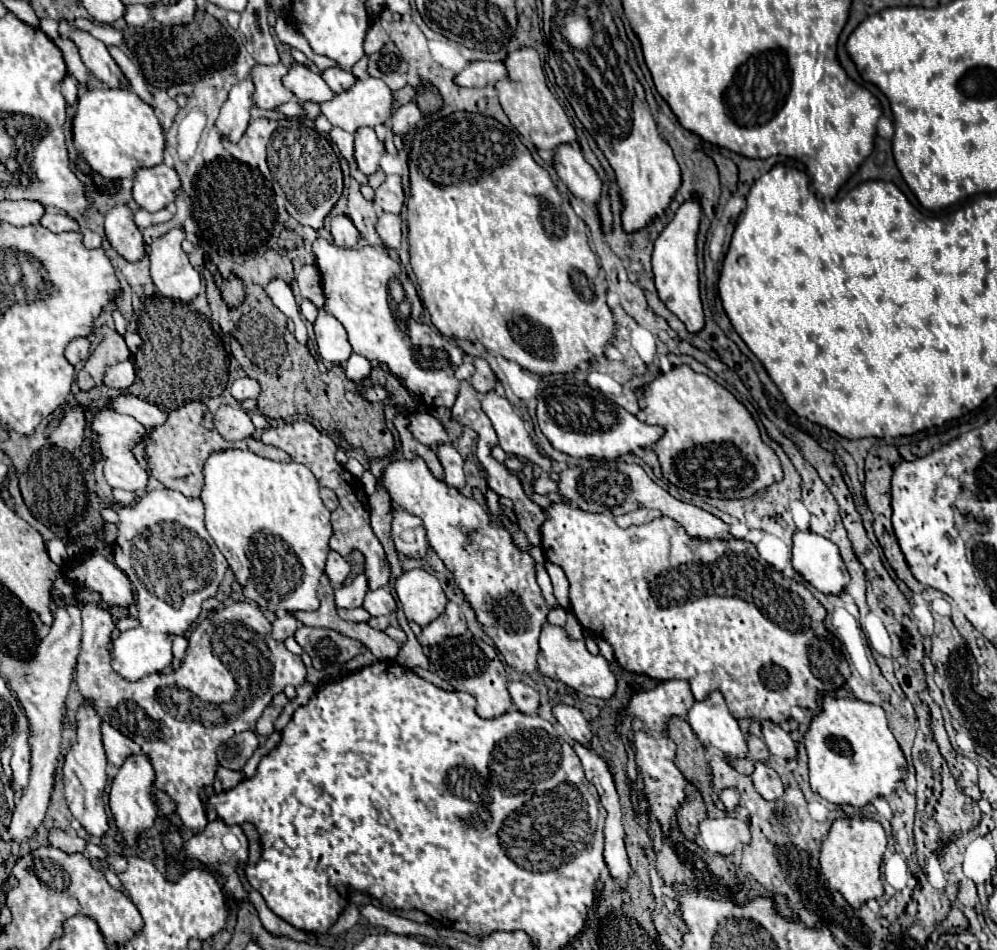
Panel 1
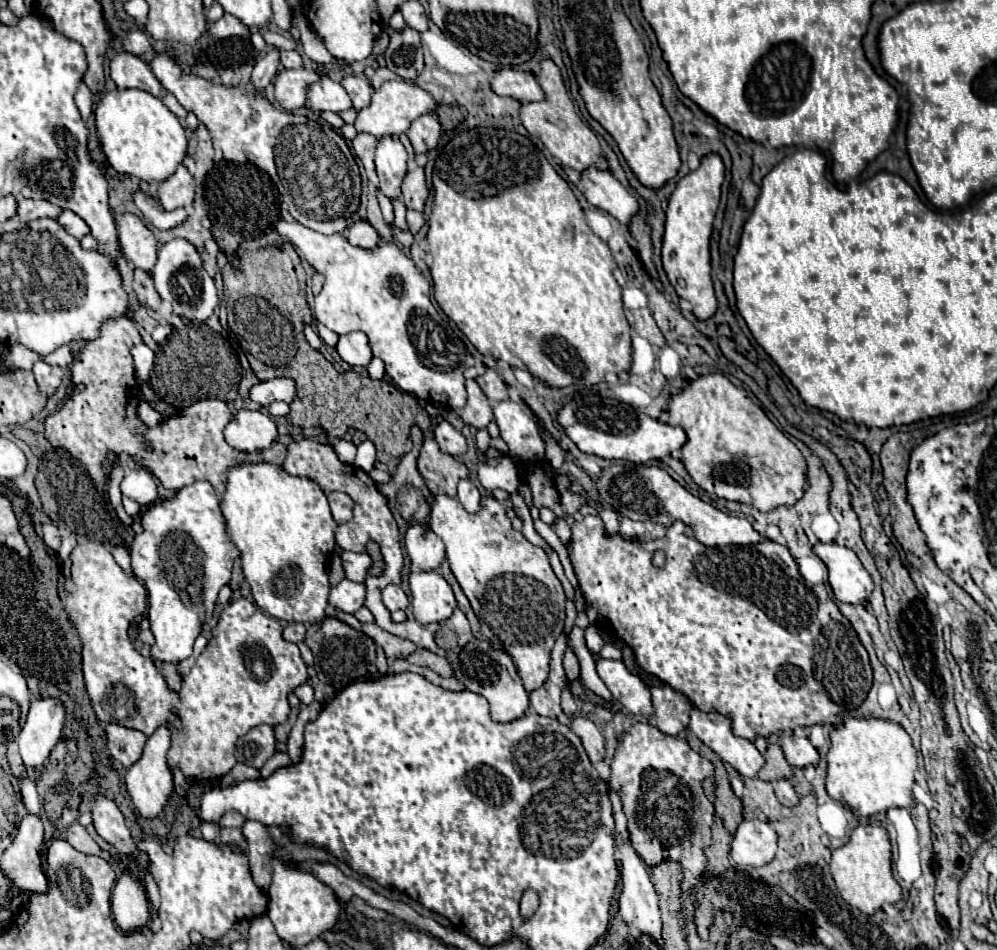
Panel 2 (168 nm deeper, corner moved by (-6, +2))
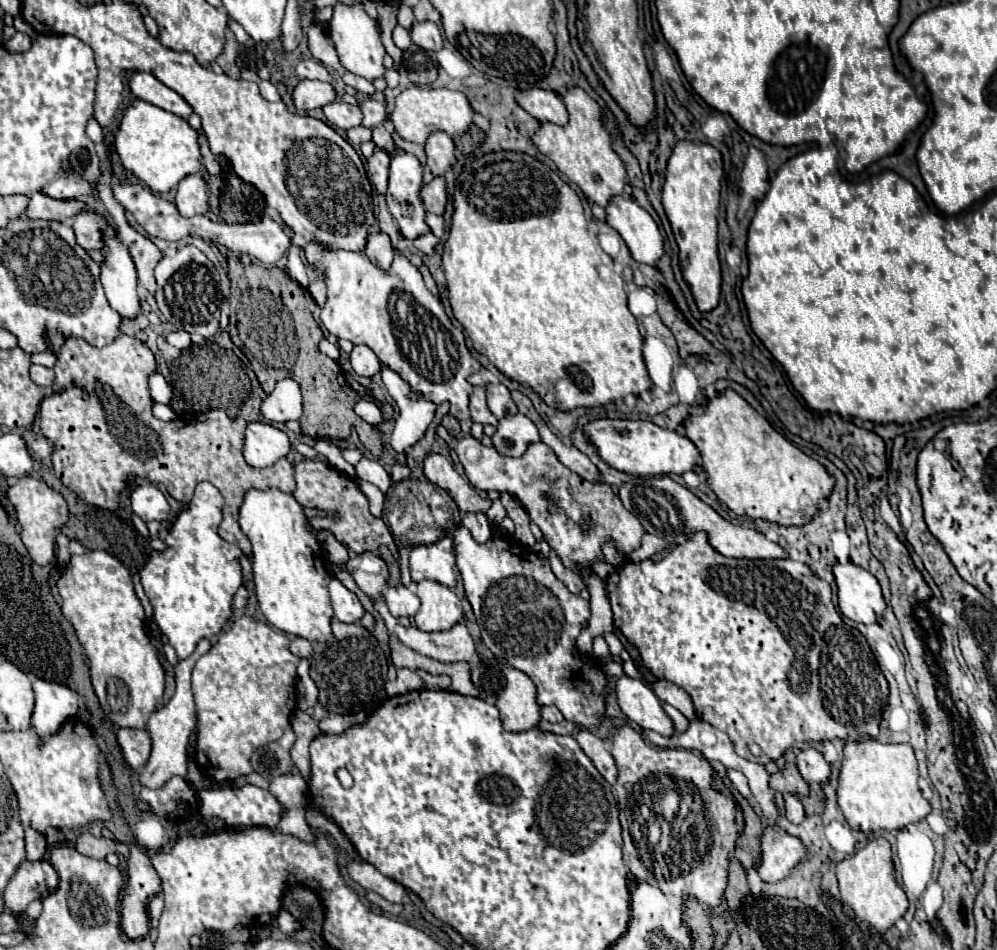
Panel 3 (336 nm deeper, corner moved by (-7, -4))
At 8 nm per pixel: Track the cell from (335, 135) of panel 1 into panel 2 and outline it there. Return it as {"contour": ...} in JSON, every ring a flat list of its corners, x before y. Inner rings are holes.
{"contour":[[357,133,355,139,351,139,351,145,353,145,357,157,361,159,361,163,365,165,365,171,367,171,369,181,377,185,377,175,375,175,375,165,373,165,375,141,377,141,377,137,371,137,371,135,367,135,367,133]]}

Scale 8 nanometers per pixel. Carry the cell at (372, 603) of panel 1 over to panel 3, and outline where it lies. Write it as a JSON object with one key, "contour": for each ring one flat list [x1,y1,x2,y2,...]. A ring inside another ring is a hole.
{"contour":[[400,585,400,587,386,587,384,599,386,599,388,609,390,609,390,613,394,617,406,615,406,617,412,619,418,613,418,609,420,609,418,595,414,593,414,589,404,587,404,585]]}

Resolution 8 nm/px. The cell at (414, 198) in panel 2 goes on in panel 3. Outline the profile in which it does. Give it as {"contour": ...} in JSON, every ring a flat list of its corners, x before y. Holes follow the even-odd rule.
{"contour":[[436,177,430,185,422,187,422,199,424,199,424,207,428,213,438,213,442,215,448,203,448,189,446,189,446,179,444,177]]}

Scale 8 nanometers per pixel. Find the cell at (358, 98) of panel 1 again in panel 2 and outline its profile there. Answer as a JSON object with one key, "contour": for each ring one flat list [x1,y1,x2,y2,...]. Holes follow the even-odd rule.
{"contour":[[403,79,385,81,379,89,373,91,371,103,357,111,355,129,359,133,369,133,369,135,375,135,375,137,405,133,415,117,419,117,423,113,433,113,435,107,437,107,437,103,433,101,433,97,427,91,423,91,421,87,417,87,415,83,403,81]]}

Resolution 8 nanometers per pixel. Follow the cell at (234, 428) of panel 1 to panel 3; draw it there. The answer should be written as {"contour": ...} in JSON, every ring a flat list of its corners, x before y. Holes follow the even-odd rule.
{"contour":[[248,423,244,459,252,467,270,467,290,451,288,435,266,423]]}

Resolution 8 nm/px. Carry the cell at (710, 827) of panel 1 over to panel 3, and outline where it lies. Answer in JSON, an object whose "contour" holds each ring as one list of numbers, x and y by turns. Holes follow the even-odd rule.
{"contour":[[766,827,762,835,762,863,758,865,758,875,768,883,778,883,786,879,796,863,802,863,810,857,806,845,788,835,786,831]]}

